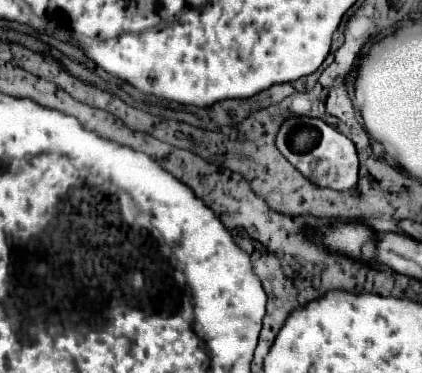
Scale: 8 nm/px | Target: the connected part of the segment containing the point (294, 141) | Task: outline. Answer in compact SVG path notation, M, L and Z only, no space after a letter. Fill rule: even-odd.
M290 117L286 119L276 135L276 147L282 151L282 155L314 185L318 187L328 187L334 191L350 191L356 187L358 179L358 155L354 143L336 131L334 127L326 125L320 119L304 119L302 123L300 117ZM328 139L328 149L318 149L320 141Z

